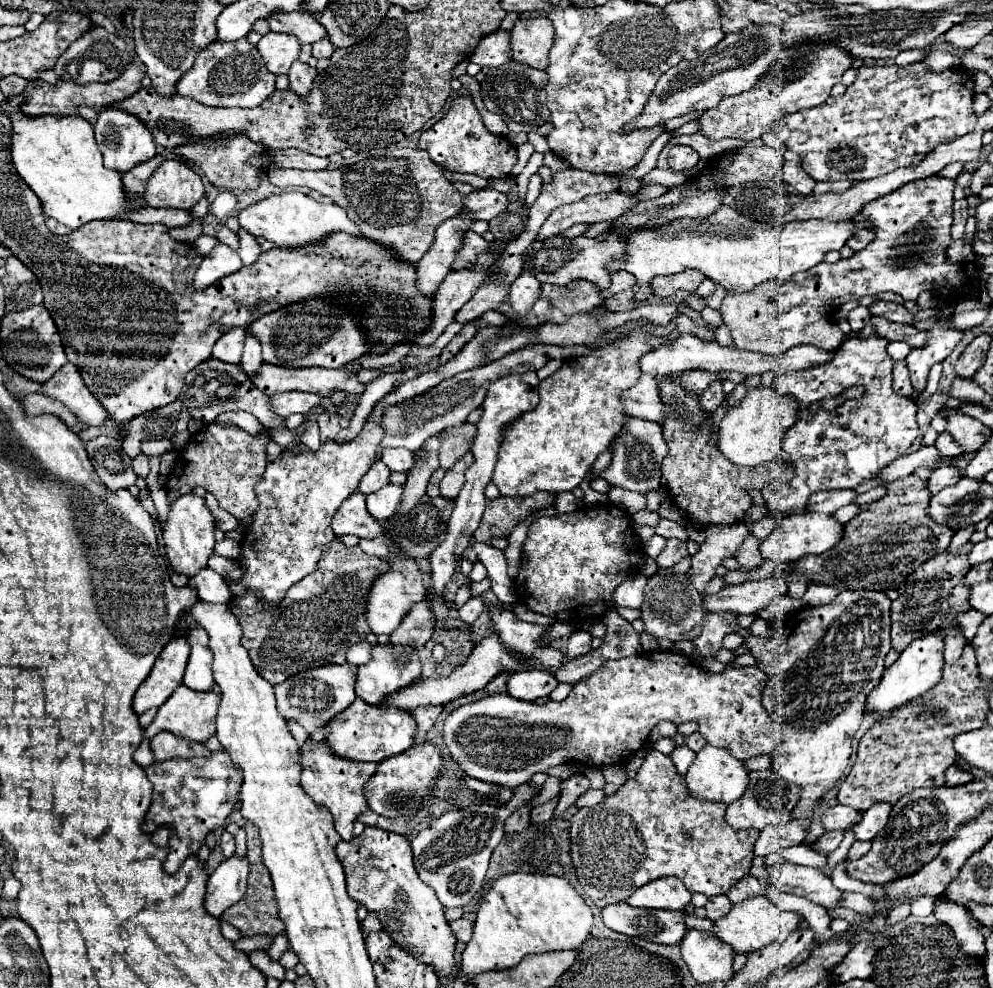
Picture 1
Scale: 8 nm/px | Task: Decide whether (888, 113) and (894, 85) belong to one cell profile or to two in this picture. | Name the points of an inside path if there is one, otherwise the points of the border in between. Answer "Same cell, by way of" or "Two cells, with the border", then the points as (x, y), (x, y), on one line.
Same cell, by way of (887, 100)

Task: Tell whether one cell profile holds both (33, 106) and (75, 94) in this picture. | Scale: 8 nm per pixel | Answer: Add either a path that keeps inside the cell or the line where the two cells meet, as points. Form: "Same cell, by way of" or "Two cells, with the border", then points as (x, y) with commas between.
Same cell, by way of (58, 109)

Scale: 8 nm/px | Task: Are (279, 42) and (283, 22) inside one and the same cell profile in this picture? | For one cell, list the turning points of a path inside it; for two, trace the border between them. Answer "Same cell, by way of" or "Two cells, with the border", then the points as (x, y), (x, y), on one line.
Two cells, with the border (269, 31), (295, 35), (295, 38), (298, 38), (299, 42), (302, 44)

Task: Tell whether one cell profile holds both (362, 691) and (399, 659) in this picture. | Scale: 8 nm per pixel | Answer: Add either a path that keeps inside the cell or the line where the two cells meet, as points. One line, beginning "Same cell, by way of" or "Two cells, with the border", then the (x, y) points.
Same cell, by way of (375, 672)

